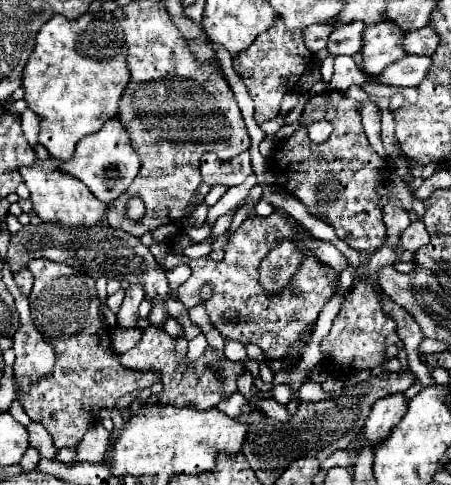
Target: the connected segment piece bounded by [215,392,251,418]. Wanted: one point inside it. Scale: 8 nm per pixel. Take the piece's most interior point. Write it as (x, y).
(237, 404)

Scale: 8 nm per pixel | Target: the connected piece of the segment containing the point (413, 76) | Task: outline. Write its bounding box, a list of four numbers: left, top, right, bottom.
[377,56,431,86]

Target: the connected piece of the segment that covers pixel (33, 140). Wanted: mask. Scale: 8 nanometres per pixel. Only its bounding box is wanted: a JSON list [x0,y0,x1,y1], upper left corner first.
[21,108,39,146]

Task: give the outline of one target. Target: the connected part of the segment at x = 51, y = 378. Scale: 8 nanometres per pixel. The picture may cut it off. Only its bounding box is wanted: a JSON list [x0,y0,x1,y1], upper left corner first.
[17,258,161,448]

